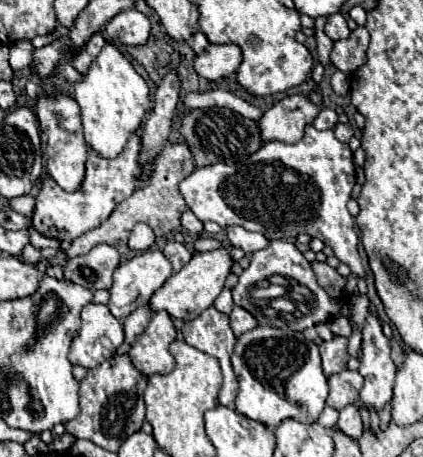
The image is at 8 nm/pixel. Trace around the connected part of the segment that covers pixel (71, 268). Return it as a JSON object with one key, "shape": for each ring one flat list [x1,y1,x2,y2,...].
{"shape":[[96,245,86,255,66,259,62,269,66,281,96,291,112,287,112,273,118,265,120,265,120,253,114,247]]}

